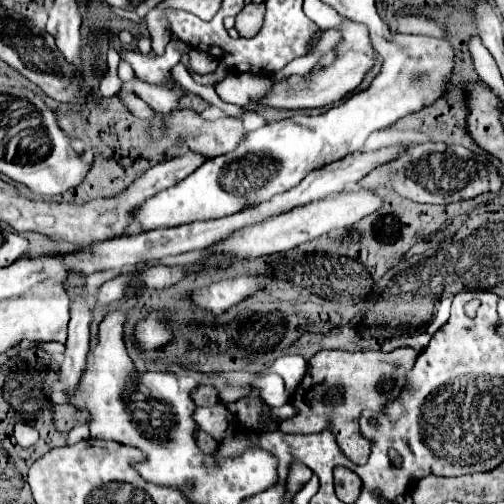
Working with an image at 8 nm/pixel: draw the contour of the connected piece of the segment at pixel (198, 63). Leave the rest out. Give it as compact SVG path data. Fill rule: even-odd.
M191 51L191 69L193 69L195 73L207 75L207 73L215 71L215 67L217 67L215 57L211 57L211 55L203 53L203 51L201 51L201 53L193 53L193 51Z

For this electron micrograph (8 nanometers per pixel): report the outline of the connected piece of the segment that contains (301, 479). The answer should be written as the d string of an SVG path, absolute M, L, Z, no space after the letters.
M293 463L293 465L291 465L289 479L287 479L287 497L293 499L295 493L309 481L309 477L311 477L311 471L307 471L305 465L297 465L297 463Z

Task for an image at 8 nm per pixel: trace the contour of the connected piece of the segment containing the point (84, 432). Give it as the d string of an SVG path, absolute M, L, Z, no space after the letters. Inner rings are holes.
M87 424L76 426L66 436L66 444L74 445L75 443L89 438L89 426Z

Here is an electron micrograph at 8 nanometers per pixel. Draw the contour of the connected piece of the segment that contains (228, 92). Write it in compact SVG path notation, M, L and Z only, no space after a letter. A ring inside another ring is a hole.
M231 71L221 83L215 85L215 91L225 103L245 107L247 103L251 103L251 99L261 97L261 91L269 89L271 83L273 81L269 77L263 77L263 75Z

